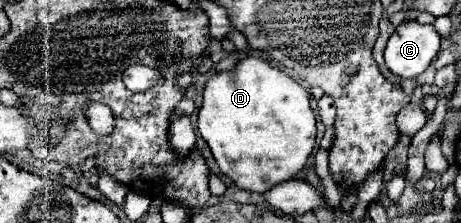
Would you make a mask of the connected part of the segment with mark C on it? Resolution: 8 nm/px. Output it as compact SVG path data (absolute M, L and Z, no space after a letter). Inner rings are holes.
M404 22L396 28L384 50L386 66L402 78L420 76L440 52L440 36L432 24Z

